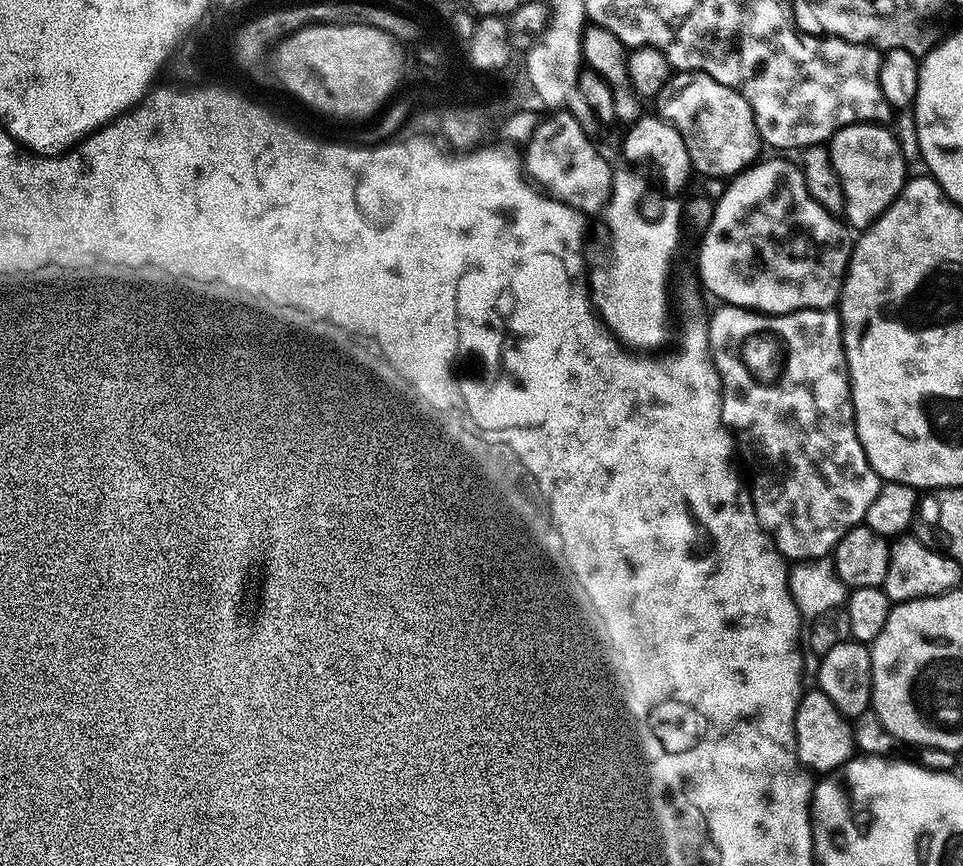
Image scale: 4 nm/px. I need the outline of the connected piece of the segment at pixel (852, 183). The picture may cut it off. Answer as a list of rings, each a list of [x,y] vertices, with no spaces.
[[[880,122],[848,124],[832,135],[826,147],[834,162],[834,170],[842,182],[843,219],[853,229],[868,228],[896,200],[906,183],[903,152],[893,129]]]

